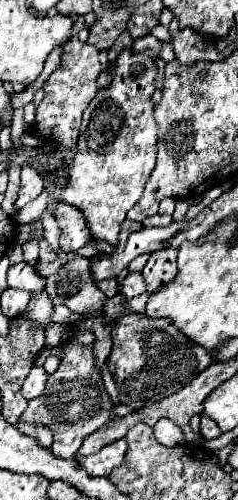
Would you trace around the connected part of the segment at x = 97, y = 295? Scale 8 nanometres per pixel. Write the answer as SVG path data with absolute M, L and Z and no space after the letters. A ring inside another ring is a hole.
M81 255L71 257L59 273L47 277L45 289L55 305L61 303L77 315L95 313L107 301L105 293L89 277L89 261Z

